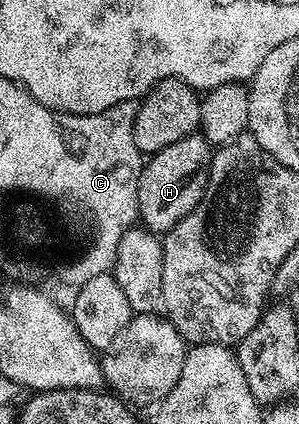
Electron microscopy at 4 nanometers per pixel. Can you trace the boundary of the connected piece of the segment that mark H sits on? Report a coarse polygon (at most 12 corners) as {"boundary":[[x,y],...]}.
{"boundary":[[193,133],[155,152],[138,215],[165,235],[200,204],[212,145]]}

